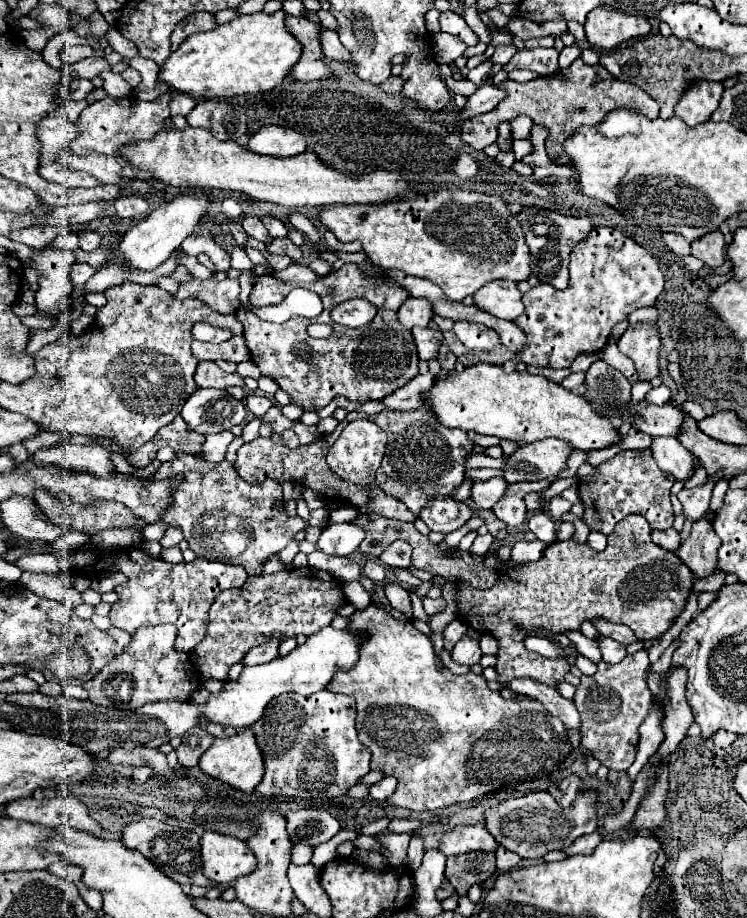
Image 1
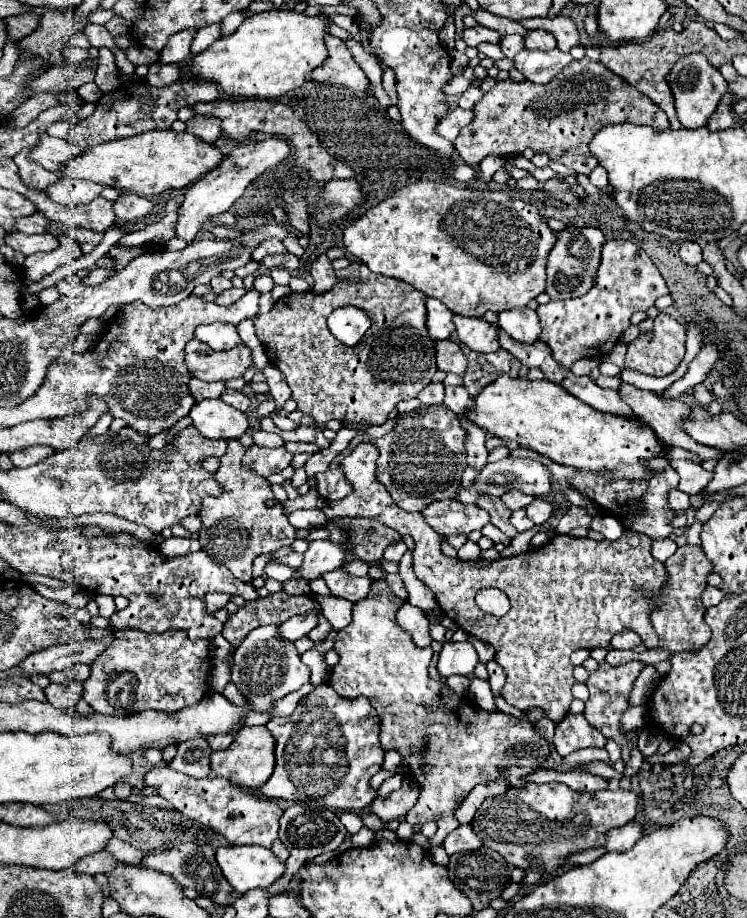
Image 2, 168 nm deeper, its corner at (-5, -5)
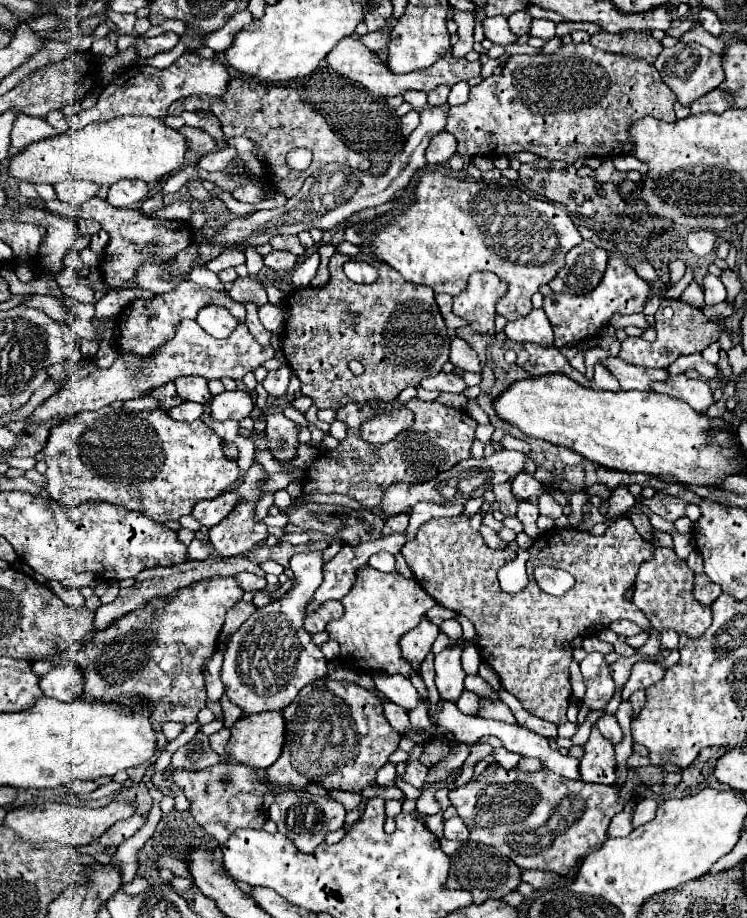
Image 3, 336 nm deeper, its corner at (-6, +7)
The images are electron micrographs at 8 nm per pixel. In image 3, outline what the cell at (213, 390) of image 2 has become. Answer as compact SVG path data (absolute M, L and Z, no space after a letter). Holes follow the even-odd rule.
M179 377L175 381L177 393L187 401L197 401L197 403L207 403L211 397L211 391L207 387L207 381L203 377Z

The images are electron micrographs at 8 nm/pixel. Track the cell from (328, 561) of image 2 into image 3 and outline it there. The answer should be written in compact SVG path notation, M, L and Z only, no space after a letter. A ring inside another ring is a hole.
M321 551L293 555L291 571L295 583L289 589L287 599L279 599L267 607L257 609L229 639L221 679L225 683L227 697L247 715L261 711L281 711L307 683L325 675L327 659L321 649L311 643L311 635L303 629L303 611L323 581L323 563Z

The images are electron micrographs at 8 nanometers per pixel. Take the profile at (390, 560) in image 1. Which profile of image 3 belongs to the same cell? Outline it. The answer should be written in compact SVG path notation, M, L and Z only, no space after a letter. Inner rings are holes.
M395 515L391 519L387 519L385 527L383 527L383 535L393 535L393 533L403 533L407 529L409 523L409 515Z

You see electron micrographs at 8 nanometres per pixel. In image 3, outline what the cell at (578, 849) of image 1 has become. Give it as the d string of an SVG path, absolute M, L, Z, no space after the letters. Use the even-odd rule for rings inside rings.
M641 799L637 801L635 805L635 811L633 811L633 819L631 819L631 825L633 827L641 827L649 821L655 819L655 809L657 809L657 801L655 799Z

